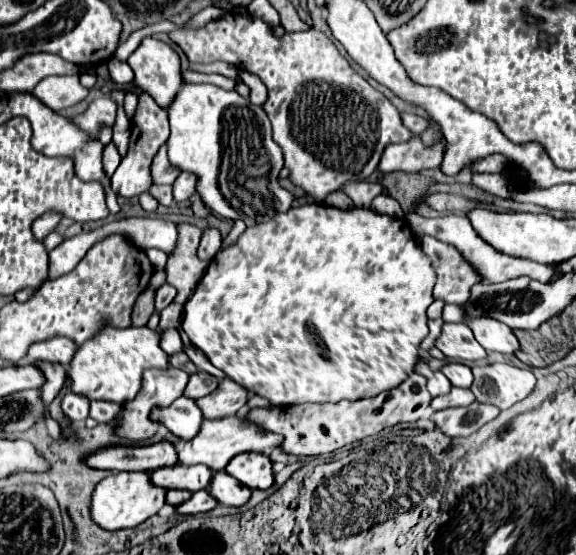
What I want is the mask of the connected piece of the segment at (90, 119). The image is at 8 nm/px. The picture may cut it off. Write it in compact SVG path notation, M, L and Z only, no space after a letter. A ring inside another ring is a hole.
M108 95L94 100L88 109L75 117L73 123L84 129L90 137L99 139L99 129L102 125L112 127L116 119L117 105Z

